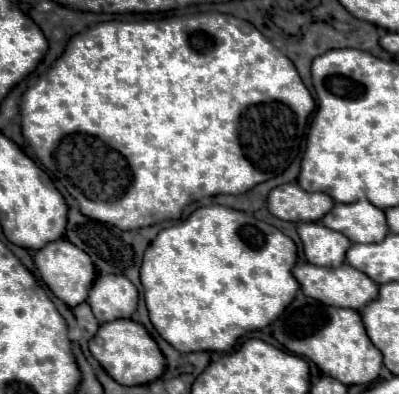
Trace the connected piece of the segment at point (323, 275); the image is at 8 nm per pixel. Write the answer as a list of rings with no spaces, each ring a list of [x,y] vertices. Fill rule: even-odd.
[[[302,263],[296,265],[292,269],[292,275],[296,277],[296,281],[300,283],[300,289],[304,295],[324,303],[324,305],[334,305],[334,307],[350,307],[350,309],[362,309],[366,303],[370,303],[372,299],[376,299],[378,295],[378,285],[364,273],[360,273],[358,269],[352,269],[352,265],[344,263],[340,267],[318,267],[318,265],[310,265],[310,263]]]

